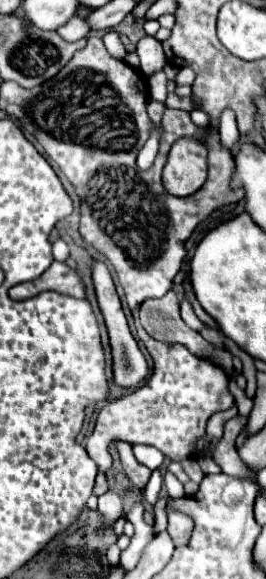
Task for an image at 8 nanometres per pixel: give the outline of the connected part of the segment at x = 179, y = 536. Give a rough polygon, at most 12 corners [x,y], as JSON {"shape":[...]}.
{"shape":[[170,513],[166,531],[176,547],[192,535],[192,519]]}

